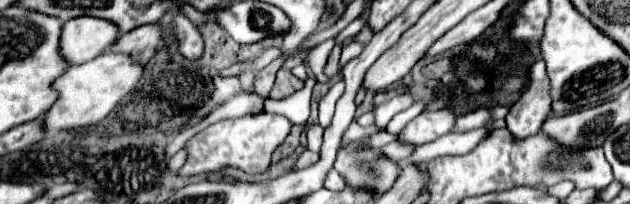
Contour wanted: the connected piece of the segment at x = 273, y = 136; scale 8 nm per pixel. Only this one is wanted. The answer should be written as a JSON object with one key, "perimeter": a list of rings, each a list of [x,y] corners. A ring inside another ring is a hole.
{"perimeter":[[[260,113],[260,115],[244,115],[240,119],[224,119],[214,125],[208,125],[194,137],[190,137],[184,145],[188,151],[186,163],[180,167],[178,175],[190,177],[200,173],[216,173],[226,167],[242,169],[250,175],[264,173],[270,165],[270,157],[278,145],[288,137],[292,123],[276,113]]]}

